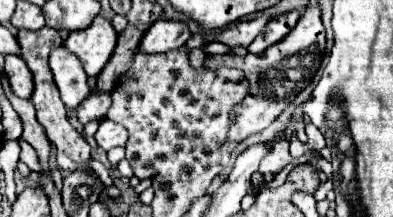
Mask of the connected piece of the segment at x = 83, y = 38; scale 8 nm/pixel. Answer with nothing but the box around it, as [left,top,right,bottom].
[64,16,116,78]

